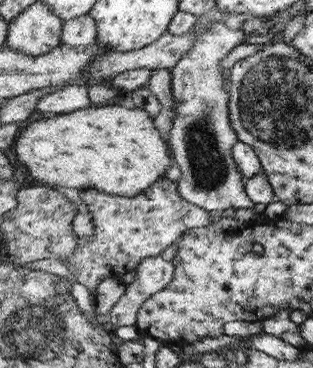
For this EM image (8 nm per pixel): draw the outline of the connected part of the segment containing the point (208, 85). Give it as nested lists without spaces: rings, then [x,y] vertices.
[[[213,24],[209,30],[199,32],[194,36],[191,48],[170,68],[171,90],[176,103],[174,104],[174,116],[171,128],[171,152],[175,152],[175,162],[181,169],[181,177],[176,182],[178,192],[191,204],[199,205],[211,213],[229,213],[238,208],[253,208],[255,202],[247,198],[243,186],[243,176],[238,165],[234,162],[233,148],[237,143],[238,135],[231,126],[230,121],[230,93],[223,77],[225,70],[221,70],[219,62],[241,44],[241,40],[251,34],[239,30],[231,30],[224,24]]]

